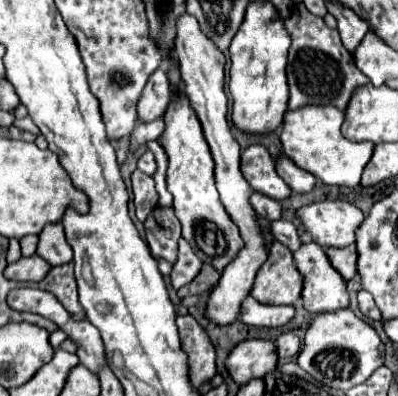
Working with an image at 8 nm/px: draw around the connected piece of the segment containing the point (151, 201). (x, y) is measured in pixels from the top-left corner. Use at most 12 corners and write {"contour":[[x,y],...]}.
{"contour":[[133,171],[133,203],[143,221],[157,207],[153,177]]}

